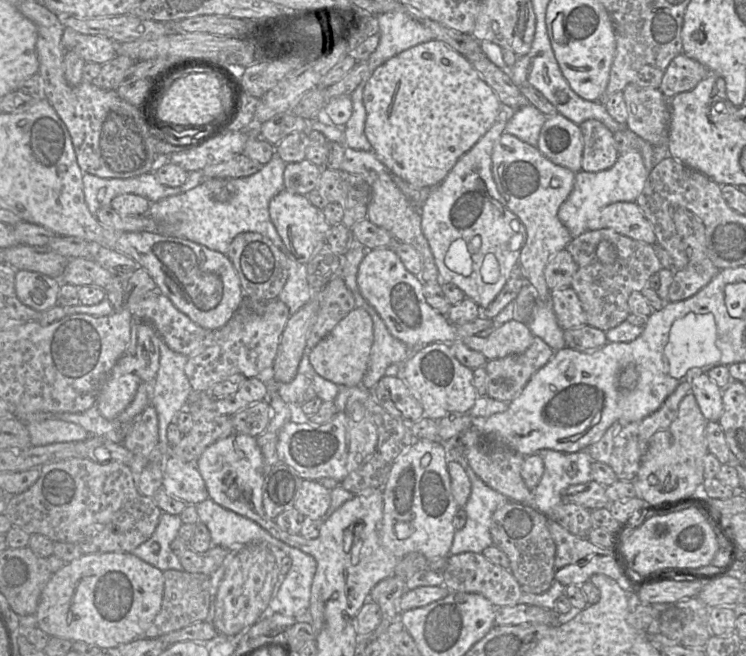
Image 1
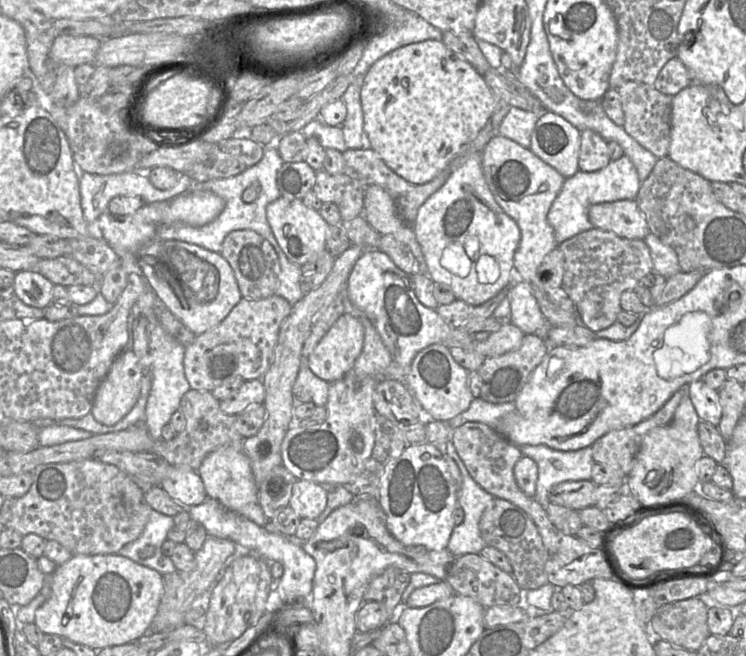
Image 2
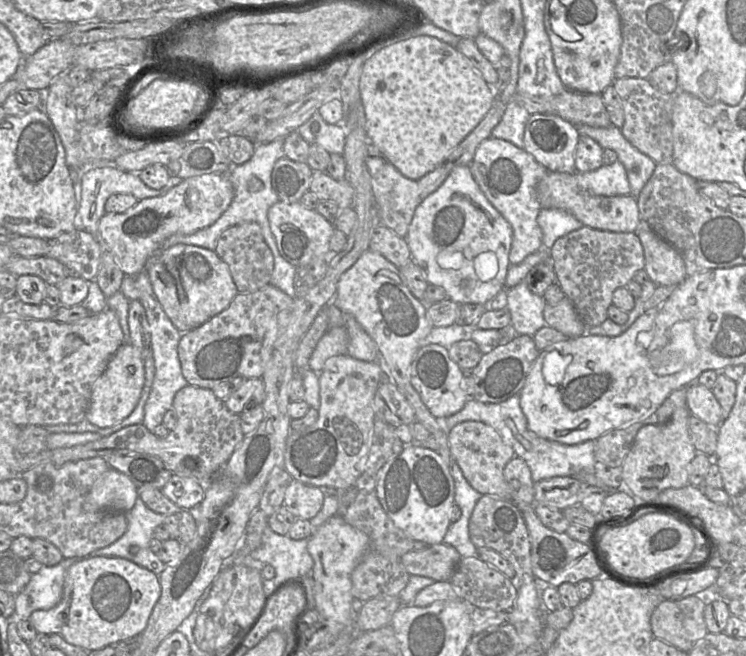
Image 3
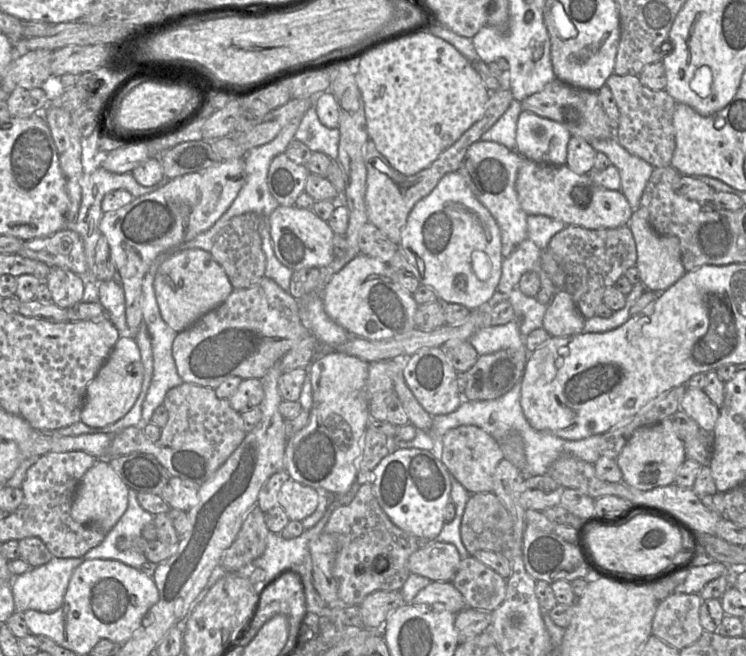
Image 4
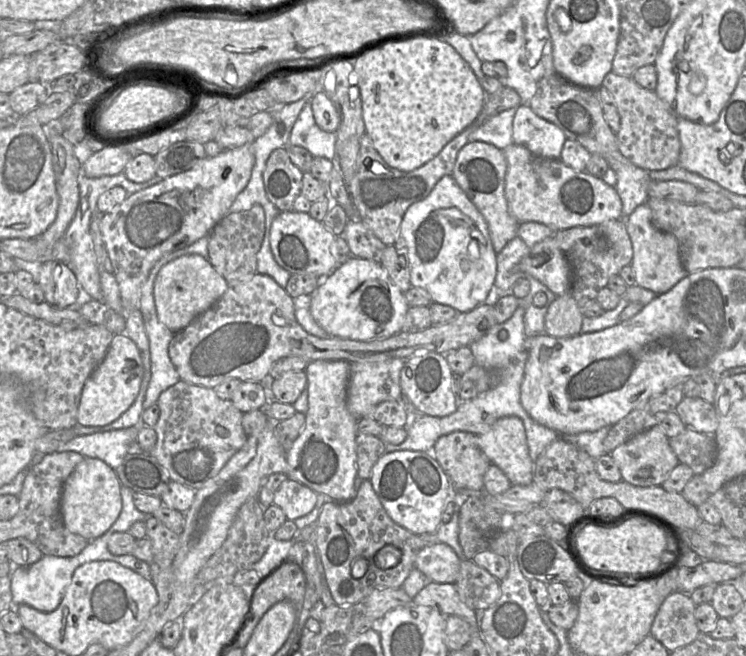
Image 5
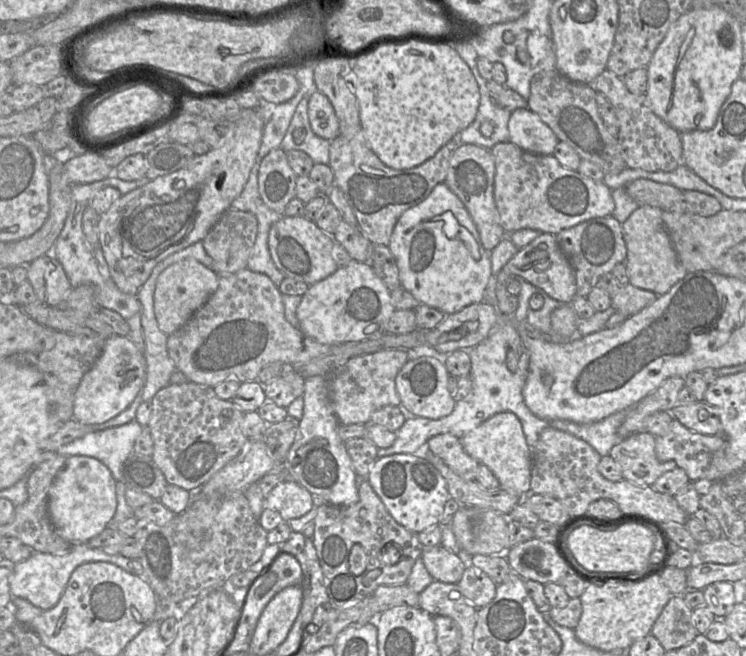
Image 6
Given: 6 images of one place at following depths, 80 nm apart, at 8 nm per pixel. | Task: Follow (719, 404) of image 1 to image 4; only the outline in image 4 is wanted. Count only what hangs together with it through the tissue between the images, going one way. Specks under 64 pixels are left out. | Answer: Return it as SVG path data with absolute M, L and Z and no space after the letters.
M686 388L680 410L697 422L701 430L711 434L719 417L719 408L702 389Z

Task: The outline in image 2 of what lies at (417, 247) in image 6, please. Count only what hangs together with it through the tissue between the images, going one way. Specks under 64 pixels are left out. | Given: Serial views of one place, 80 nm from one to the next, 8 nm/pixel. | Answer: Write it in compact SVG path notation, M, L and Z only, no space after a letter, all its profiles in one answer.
M482 152L472 154L458 169L456 169L446 183L434 194L432 194L419 208L417 217L412 225L416 239L421 247L427 265L427 274L435 283L446 284L451 287L456 299L463 300L471 306L478 306L501 290L512 286L512 275L514 271L514 255L521 240L521 232L517 223L504 212L492 195L482 169Z

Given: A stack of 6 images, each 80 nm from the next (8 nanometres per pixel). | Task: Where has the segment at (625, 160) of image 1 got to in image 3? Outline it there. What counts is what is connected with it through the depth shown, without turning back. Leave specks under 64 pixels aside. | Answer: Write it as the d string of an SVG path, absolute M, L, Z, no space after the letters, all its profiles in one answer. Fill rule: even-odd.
M620 161L590 172L575 172L579 185L597 196L619 196L630 194L626 170ZM541 209L537 217L543 238L544 249L551 249L555 241L583 226L577 218L561 209Z

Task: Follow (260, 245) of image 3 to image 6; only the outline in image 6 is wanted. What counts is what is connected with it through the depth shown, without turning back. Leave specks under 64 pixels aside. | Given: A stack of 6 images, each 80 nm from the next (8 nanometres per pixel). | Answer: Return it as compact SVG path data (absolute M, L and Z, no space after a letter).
M227 210L203 239L217 274L235 273L247 268L255 244L258 221L251 212Z

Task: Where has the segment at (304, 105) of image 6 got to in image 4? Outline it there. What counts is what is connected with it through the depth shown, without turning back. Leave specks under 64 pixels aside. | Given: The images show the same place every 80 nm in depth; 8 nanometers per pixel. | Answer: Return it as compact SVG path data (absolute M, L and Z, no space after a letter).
M315 106L303 115L294 138L303 142L312 152L322 152L332 160L337 160L339 129L324 126L318 118Z

